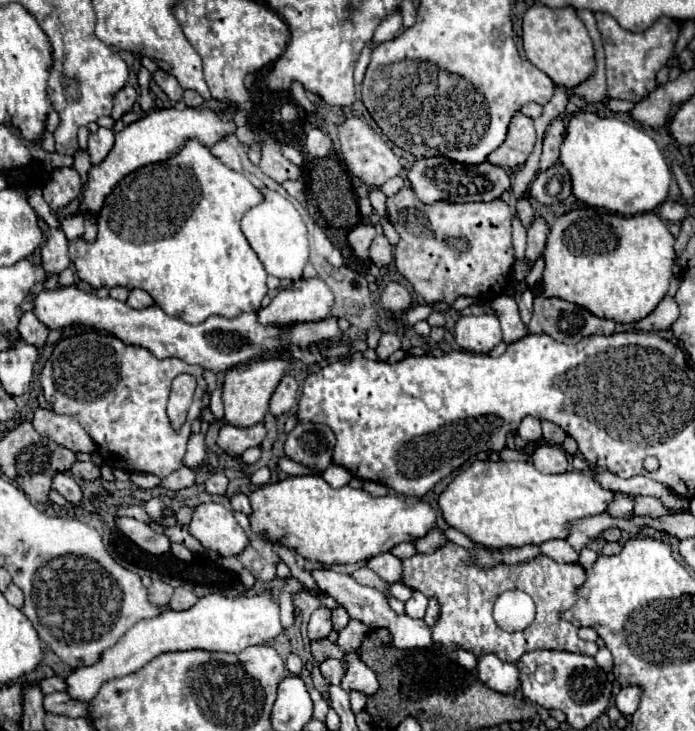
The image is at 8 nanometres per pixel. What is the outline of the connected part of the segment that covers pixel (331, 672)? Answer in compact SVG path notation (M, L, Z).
M327 658L321 662L321 674L325 678L327 684L341 684L341 678L345 674L345 668L343 668L343 660L337 660L337 658Z

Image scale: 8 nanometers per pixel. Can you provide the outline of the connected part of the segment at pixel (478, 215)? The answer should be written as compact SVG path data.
M411 188L397 192L397 200L387 200L387 216L401 240L393 248L397 270L413 284L425 302L443 300L453 304L459 296L493 300L505 292L513 274L511 210L503 200L451 204L423 204Z

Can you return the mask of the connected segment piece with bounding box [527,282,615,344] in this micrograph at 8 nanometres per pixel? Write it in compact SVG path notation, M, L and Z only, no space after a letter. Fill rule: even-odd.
M537 282L535 286L537 294L535 294L535 304L533 304L533 318L529 322L529 332L533 334L547 334L551 338L555 338L557 342L563 344L577 344L581 338L591 336L591 334L613 334L615 332L615 322L613 320L605 320L605 318L597 318L593 316L589 310L571 304L563 298L545 298L541 296L541 282ZM581 308L581 310L577 310Z

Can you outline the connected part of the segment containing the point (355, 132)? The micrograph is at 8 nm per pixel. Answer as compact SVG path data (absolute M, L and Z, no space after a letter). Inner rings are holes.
M359 116L347 118L339 128L339 140L341 140L341 154L349 166L349 170L361 178L367 186L379 188L385 180L397 176L401 164L399 158L393 154L393 150L379 138L379 134Z

